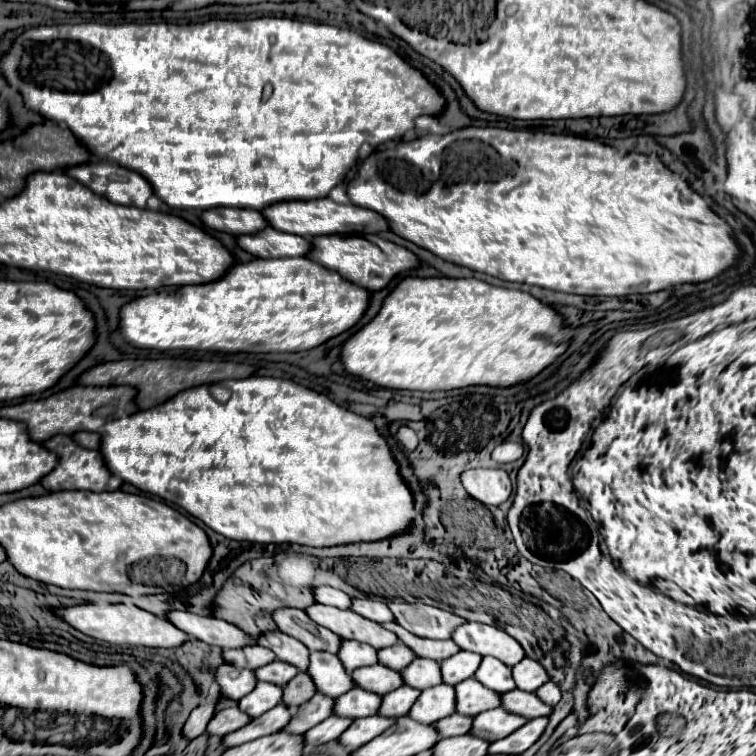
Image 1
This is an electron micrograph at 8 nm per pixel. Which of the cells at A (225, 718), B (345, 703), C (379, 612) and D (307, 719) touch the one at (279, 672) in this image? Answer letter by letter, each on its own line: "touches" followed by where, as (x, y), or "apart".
A: apart
B: apart
C: apart
D: apart

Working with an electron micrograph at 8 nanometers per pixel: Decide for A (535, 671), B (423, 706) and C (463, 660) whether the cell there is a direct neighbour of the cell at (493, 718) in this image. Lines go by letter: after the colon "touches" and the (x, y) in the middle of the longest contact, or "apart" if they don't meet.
A: apart
B: apart
C: apart

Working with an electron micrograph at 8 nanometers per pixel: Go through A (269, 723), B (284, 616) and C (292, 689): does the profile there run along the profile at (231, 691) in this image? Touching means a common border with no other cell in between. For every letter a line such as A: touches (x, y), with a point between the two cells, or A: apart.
A: apart
B: apart
C: apart

